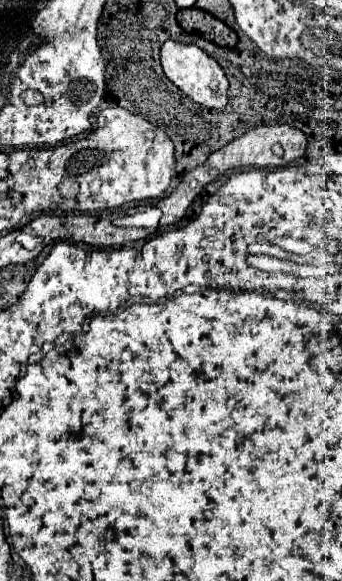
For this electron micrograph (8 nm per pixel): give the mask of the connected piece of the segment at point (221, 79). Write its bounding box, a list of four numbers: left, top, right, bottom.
[160,41,228,111]

